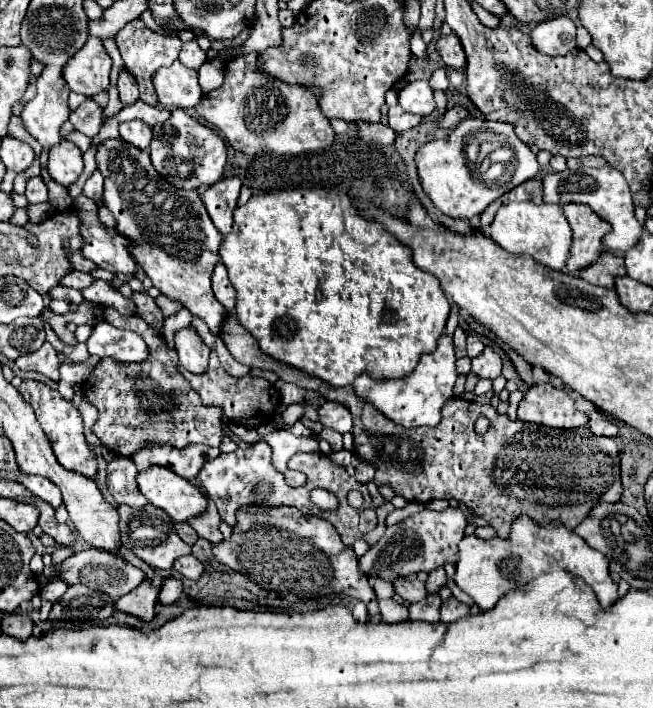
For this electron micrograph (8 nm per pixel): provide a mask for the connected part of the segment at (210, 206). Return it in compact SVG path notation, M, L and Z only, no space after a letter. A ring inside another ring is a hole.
M229 176L221 178L217 184L209 186L201 194L201 200L213 224L223 236L229 232L237 232L237 224L233 222L233 210L239 200L239 190L241 190L241 180L237 176Z

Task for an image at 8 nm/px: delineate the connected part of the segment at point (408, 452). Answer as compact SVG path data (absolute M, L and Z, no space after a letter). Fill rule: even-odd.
M233 318L229 322L229 338L225 338L225 346L229 352L247 366L265 368L275 372L281 380L293 382L305 390L315 390L317 394L325 396L327 400L337 400L345 404L353 414L353 438L355 438L355 452L361 460L375 466L375 484L389 484L395 494L403 496L407 502L431 502L437 498L457 500L459 504L471 508L479 518L495 528L501 538L509 536L509 526L513 518L527 514L539 524L547 524L551 520L561 520L569 530L579 526L589 512L599 504L615 504L621 500L623 486L621 486L621 462L619 462L619 446L615 438L595 436L587 426L583 428L549 428L541 424L509 420L507 414L499 414L493 406L481 406L477 402L467 402L463 398L451 398L445 404L441 424L435 428L403 428L397 426L393 420L385 418L369 400L359 398L353 386L333 388L321 378L309 376L285 362L279 362L265 352L261 352L259 342L249 336L245 328ZM479 416L489 418L487 434L479 436L475 432L475 420Z

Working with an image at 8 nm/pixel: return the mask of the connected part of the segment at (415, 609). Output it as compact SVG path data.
M437 592L427 594L425 600L421 602L413 602L409 606L409 618L411 620L425 620L425 622L437 622L439 620L439 606L441 606L441 598Z

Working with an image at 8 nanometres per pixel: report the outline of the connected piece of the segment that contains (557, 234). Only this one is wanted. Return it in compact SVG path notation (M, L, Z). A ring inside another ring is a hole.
M511 202L505 204L497 214L489 228L489 236L507 252L511 254L527 254L535 262L551 268L561 270L565 266L569 246L571 246L571 228L567 218L563 216L561 206L557 204L531 204L531 202Z

